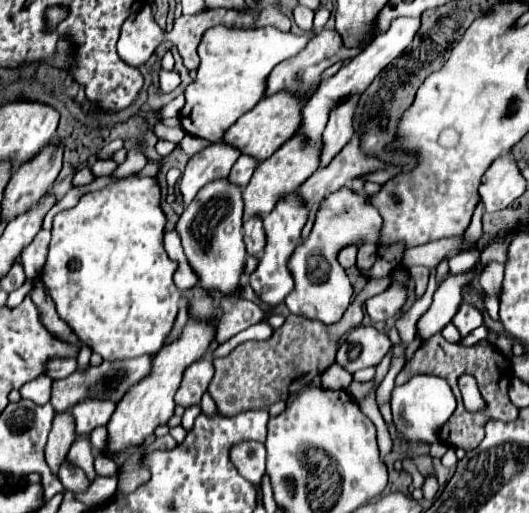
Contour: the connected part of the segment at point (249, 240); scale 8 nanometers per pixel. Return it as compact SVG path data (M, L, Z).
M253 218L243 224L243 238L245 238L247 252L251 256L257 256L261 252L261 248L265 246L265 232L263 232L261 218Z

